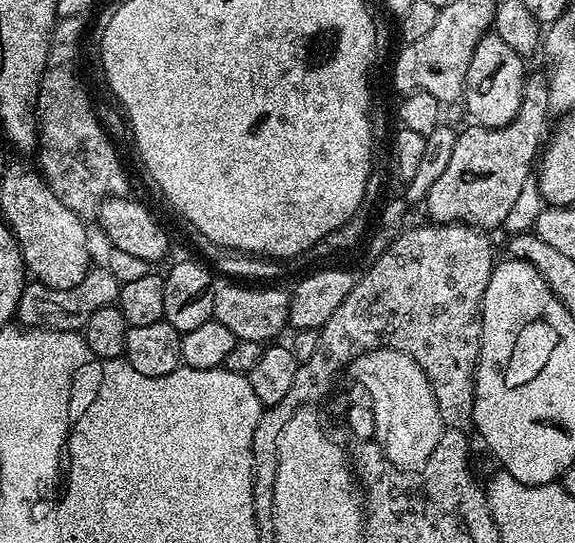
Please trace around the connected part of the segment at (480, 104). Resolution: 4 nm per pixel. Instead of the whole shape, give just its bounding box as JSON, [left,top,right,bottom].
[462,30,525,128]

